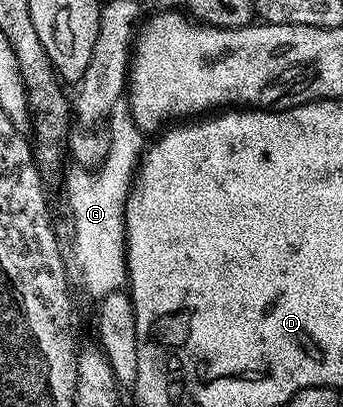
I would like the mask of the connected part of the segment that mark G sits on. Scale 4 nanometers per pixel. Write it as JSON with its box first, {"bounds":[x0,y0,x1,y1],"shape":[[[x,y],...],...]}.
{"bounds":[67,100,145,299],"shape":[[[126,100],[119,101],[113,107],[109,128],[109,155],[98,169],[92,171],[71,167],[67,173],[67,209],[71,212],[69,265],[92,299],[122,290],[128,284],[123,212],[145,148],[145,134],[131,117],[131,106]]]}

